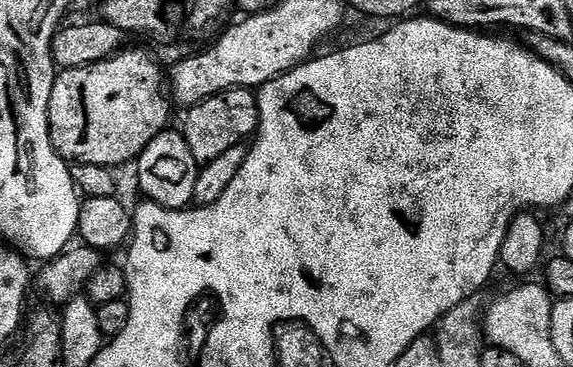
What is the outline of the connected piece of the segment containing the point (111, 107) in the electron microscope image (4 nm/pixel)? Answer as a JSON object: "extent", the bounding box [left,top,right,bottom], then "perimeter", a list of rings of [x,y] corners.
{"extent":[48,48,170,167],"perimeter":[[[123,48],[117,55],[110,56],[104,61],[94,62],[91,65],[82,65],[78,69],[63,69],[54,78],[54,86],[52,87],[52,99],[48,107],[48,119],[50,120],[50,138],[54,144],[54,149],[58,152],[59,157],[66,158],[67,162],[77,164],[96,164],[107,167],[117,167],[125,161],[133,162],[144,151],[144,147],[148,147],[148,143],[152,143],[152,139],[157,133],[167,132],[170,121],[170,105],[168,100],[168,89],[164,84],[164,69],[156,60],[155,54],[145,53],[142,49]]]}

